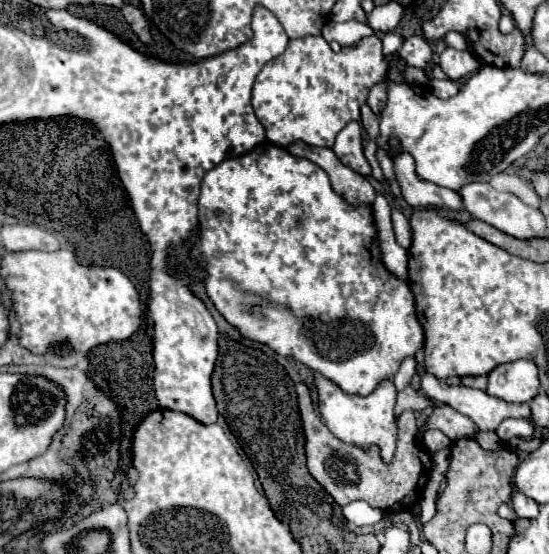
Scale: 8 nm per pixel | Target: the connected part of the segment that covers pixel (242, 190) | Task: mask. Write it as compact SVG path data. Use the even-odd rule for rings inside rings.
M270 141L260 143L256 149L252 149L246 155L222 161L214 169L210 169L202 179L202 189L198 197L198 209L200 209L200 243L194 247L192 257L198 257L198 253L204 259L204 269L208 273L206 277L206 293L214 301L216 309L224 315L224 319L234 325L244 337L268 345L272 351L280 355L290 355L304 365L308 365L312 371L318 371L320 375L328 377L330 381L336 381L344 393L356 393L360 397L366 397L380 385L380 381L392 379L398 371L404 357L410 357L418 351L418 347L424 343L424 329L416 319L414 309L414 295L408 287L408 283L400 281L396 275L392 275L384 265L380 257L378 237L374 229L372 211L368 207L352 207L348 205L338 193L332 191L328 175L314 165L308 159L294 157L286 149L276 147Z

